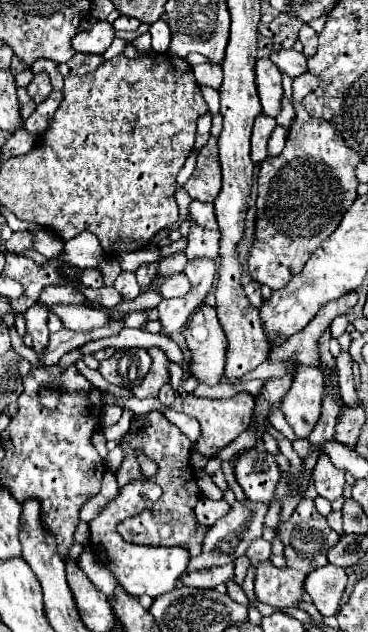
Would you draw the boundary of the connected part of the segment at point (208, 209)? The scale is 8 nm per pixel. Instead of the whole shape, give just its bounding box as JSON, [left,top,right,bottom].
[190,201,218,229]

